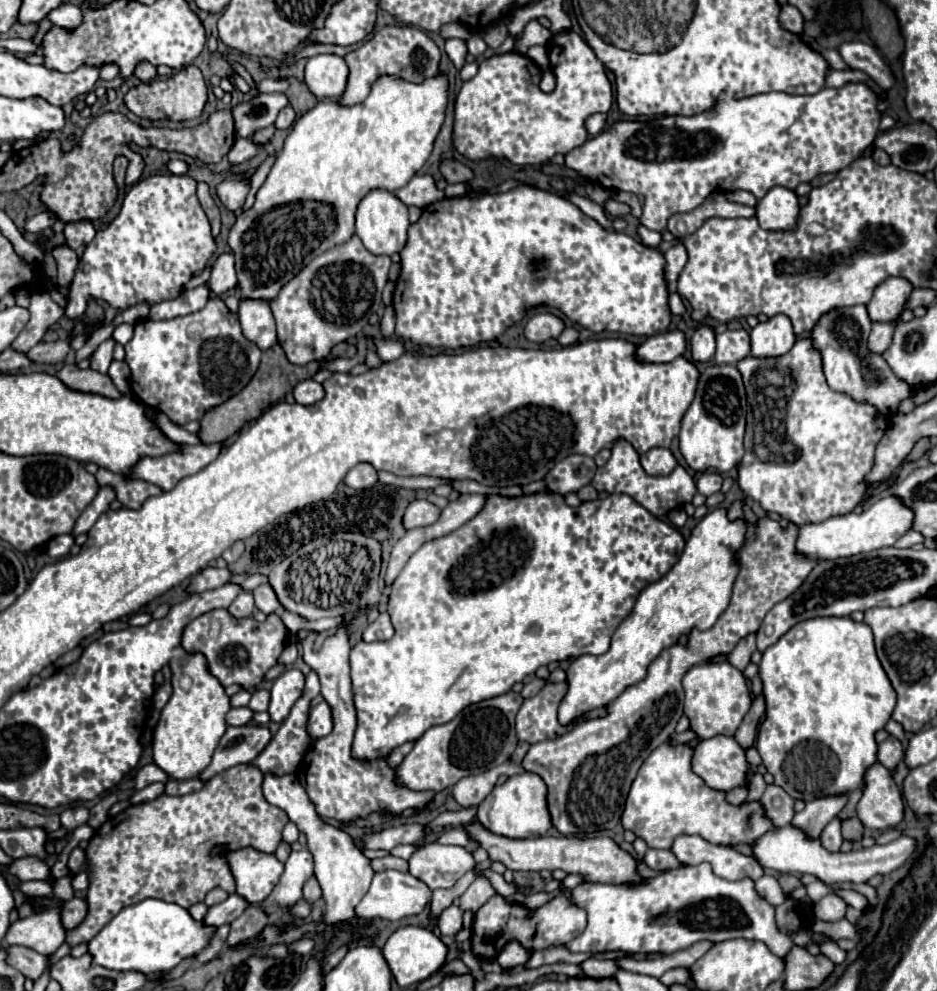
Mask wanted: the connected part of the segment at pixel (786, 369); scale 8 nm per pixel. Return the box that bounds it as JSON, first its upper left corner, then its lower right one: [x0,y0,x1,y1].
[737,337,889,525]

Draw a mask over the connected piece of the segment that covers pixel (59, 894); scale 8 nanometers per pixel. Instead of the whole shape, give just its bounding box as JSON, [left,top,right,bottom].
[53,877,74,901]

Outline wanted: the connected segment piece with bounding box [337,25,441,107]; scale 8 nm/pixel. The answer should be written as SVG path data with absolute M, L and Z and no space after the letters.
M385 25L381 27L371 41L363 43L359 49L349 51L345 57L345 63L349 67L349 79L345 93L337 99L339 105L351 107L357 103L363 103L365 97L371 91L371 85L377 81L381 75L393 75L401 77L411 83L421 83L429 77L439 75L439 63L441 63L441 51L433 43L427 33L423 33L417 27L399 27L399 25Z

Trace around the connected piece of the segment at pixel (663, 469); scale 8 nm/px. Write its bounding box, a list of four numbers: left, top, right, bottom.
[641,449,677,475]

